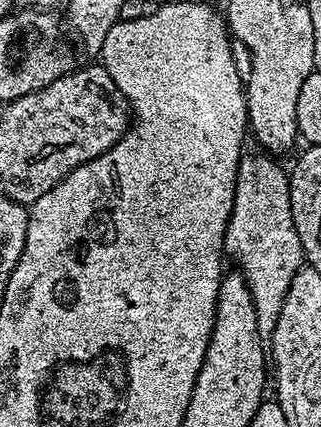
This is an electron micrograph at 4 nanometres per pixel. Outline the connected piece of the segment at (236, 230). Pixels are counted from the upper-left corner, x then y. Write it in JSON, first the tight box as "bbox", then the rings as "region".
{"bbox":[225,151,305,334],"region":[[[246,151],[239,162],[233,209],[225,231],[225,252],[237,259],[236,267],[245,277],[255,306],[259,330],[262,334],[272,334],[279,318],[279,310],[283,310],[283,298],[287,296],[291,278],[295,278],[297,271],[303,267],[305,251],[301,249],[299,234],[295,230],[295,218],[291,218],[289,172],[281,169],[273,161],[276,159],[272,155],[257,152]]]}

